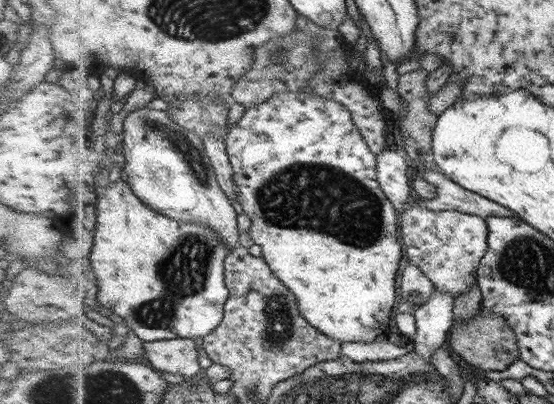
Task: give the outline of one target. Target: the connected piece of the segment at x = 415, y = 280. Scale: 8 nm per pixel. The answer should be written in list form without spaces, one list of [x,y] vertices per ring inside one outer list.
[[[414,264],[407,265],[401,276],[401,298],[396,310],[414,314],[423,306],[434,291],[433,283]]]

